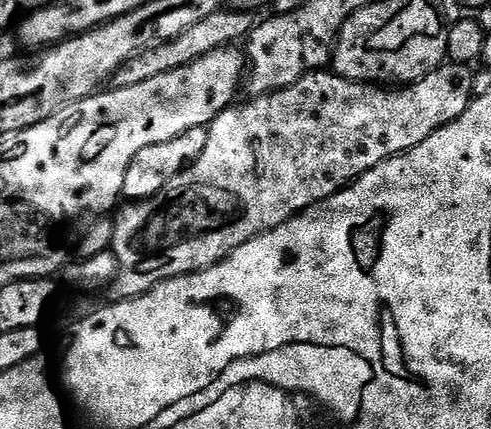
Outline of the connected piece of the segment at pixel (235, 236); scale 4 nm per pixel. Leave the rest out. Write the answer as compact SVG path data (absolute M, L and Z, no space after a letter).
M447 61L439 66L436 71L429 72L418 83L409 83L400 86L398 89L384 90L379 85L356 83L353 79L343 79L330 70L324 69L301 77L296 83L280 91L271 91L267 95L256 95L248 98L246 100L248 103L239 101L225 108L207 127L205 149L202 150L201 157L197 157L197 161L193 161L193 165L189 165L184 171L177 173L177 177L173 177L173 181L169 181L169 185L165 185L165 189L161 189L153 197L131 201L123 205L127 207L120 206L118 208L118 211L120 210L119 216L114 216L113 219L114 229L110 251L115 255L115 260L119 262L119 273L115 276L115 280L111 282L110 298L115 301L136 299L138 295L145 294L146 291L153 289L166 279L191 275L195 271L203 271L207 267L217 265L229 253L233 253L233 249L245 245L245 241L281 225L287 219L292 219L294 215L298 215L300 211L311 207L312 204L320 203L322 199L328 199L333 193L337 193L348 183L352 183L354 179L359 179L369 169L376 167L377 164L384 163L385 160L401 154L402 151L408 151L417 145L421 145L421 141L425 141L430 135L437 133L437 129L457 121L457 117L461 117L461 113L465 113L465 109L471 104L473 98L471 93L472 74L473 71L470 66Z

